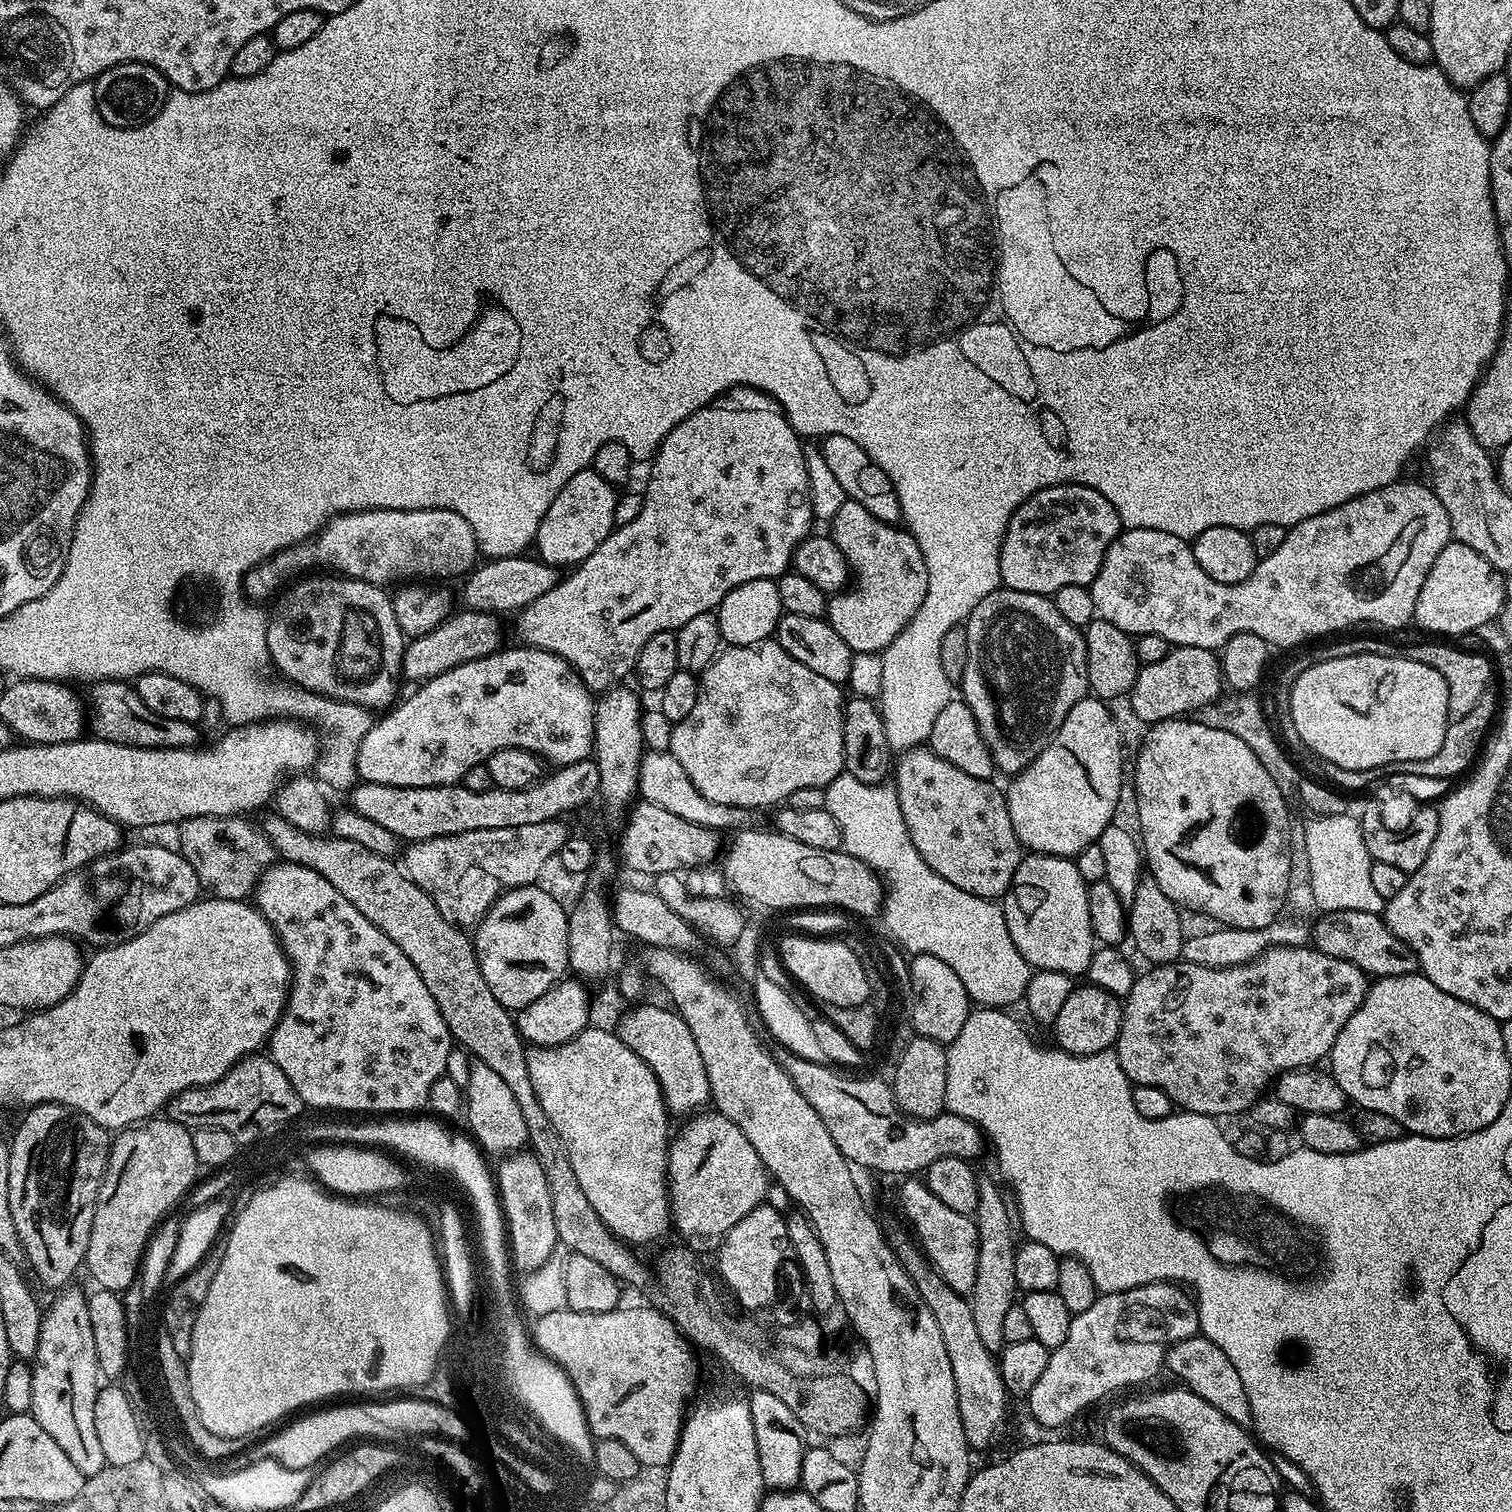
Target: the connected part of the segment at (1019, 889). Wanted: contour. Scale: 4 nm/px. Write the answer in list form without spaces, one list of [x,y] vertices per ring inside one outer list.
[[[1028,854],[1023,857],[1010,882],[1007,892],[1002,897],[1002,907],[1006,918],[1006,930],[1010,930],[1010,938],[1014,938],[1014,946],[1018,946],[1018,954],[1026,958],[1036,970],[1058,970],[1073,978],[1087,973],[1092,965],[1092,954],[1098,947],[1096,936],[1090,926],[1090,909],[1086,906],[1087,882],[1078,874],[1075,859],[1066,856],[1046,856]]]

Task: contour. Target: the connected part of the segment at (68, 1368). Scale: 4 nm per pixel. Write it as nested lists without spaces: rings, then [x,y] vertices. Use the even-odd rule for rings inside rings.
[[[73,1286],[57,1291],[52,1305],[43,1309],[38,1330],[38,1350],[30,1361],[32,1370],[32,1411],[30,1415],[36,1419],[38,1426],[66,1450],[70,1462],[78,1466],[85,1478],[98,1474],[106,1465],[102,1454],[102,1445],[98,1442],[98,1434],[94,1434],[94,1402],[102,1387],[102,1377],[98,1366],[98,1353],[94,1350],[94,1329],[90,1327],[90,1310],[88,1296],[80,1293]]]

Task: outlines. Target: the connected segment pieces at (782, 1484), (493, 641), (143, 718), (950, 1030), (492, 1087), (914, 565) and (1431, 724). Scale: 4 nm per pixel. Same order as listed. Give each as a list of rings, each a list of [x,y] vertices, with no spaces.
[[[759,1390],[751,1393],[746,1403],[750,1410],[750,1418],[754,1422],[754,1442],[758,1442],[758,1466],[762,1470],[765,1489],[786,1492],[795,1489],[802,1478],[804,1456],[810,1447],[810,1433],[798,1422],[798,1414],[782,1402],[782,1398],[774,1398],[774,1394]]]
[[[460,610],[434,626],[434,630],[411,637],[404,646],[403,679],[415,682],[433,680],[438,678],[438,674],[446,674],[446,670],[454,670],[454,666],[462,666],[466,662],[474,662],[500,651],[505,643],[500,620],[501,617],[494,612]]]
[[[98,680],[91,685],[86,696],[86,712],[90,717],[90,732],[97,740],[109,740],[125,744],[131,748],[195,748],[201,743],[199,727],[186,722],[182,718],[162,718],[162,714],[154,714],[142,698],[138,698],[135,687],[122,680]]]
[[[934,954],[912,956],[908,965],[909,986],[911,988],[910,1013],[912,1031],[917,1036],[925,1036],[945,1046],[952,1044],[954,1038],[966,1026],[966,1018],[970,1011],[970,1001],[966,994],[966,986],[962,986],[962,978],[942,962],[942,958],[934,958]]]
[[[473,1062],[470,1066],[470,1082],[466,1089],[466,1114],[467,1112],[467,1131],[485,1153],[493,1152],[496,1158],[503,1158],[521,1151],[527,1145],[526,1118],[522,1118],[518,1098],[514,1098],[510,1086],[506,1086],[505,1080],[496,1071],[490,1070],[490,1066],[479,1062]]]
[[[850,499],[839,507],[838,512],[830,521],[830,527],[832,527],[830,529],[832,541],[838,546],[838,550],[842,550],[849,569],[854,573],[854,586],[835,593],[829,599],[827,622],[830,626],[834,626],[838,638],[842,638],[842,642],[846,642],[846,646],[850,646],[854,654],[860,654],[860,652],[883,653],[884,649],[890,646],[890,642],[894,642],[894,638],[898,638],[901,630],[916,617],[917,610],[920,609],[926,598],[928,579],[922,550],[918,550],[918,542],[903,527],[887,524],[874,518],[874,514],[866,510],[866,506]]]
[[[1363,652],[1310,666],[1292,685],[1289,714],[1298,737],[1317,757],[1346,770],[1370,770],[1390,762],[1425,760],[1438,754],[1450,723],[1448,687],[1438,670],[1422,662],[1410,662],[1402,654],[1379,656]]]

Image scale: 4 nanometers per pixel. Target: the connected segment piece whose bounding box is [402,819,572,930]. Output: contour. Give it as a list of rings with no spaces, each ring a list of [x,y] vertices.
[[[558,819],[525,826],[490,827],[489,830],[463,831],[462,834],[413,841],[403,851],[402,868],[405,875],[434,902],[446,922],[470,930],[479,924],[501,893],[538,880],[544,866],[559,855],[563,843],[572,835],[564,823],[563,819]]]

